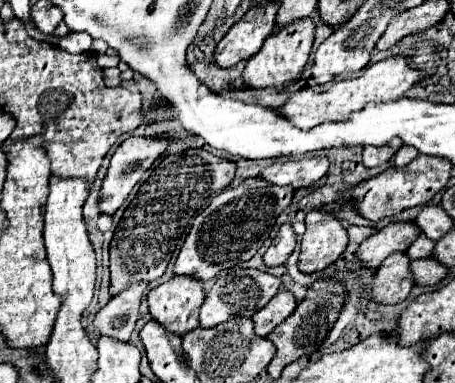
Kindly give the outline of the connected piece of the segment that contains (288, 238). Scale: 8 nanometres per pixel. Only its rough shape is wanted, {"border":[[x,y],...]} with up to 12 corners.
{"border":[[282,225],[264,253],[266,267],[284,265],[296,245],[292,225]]}

